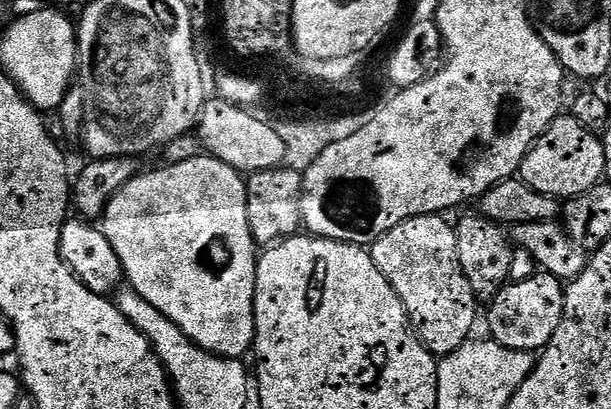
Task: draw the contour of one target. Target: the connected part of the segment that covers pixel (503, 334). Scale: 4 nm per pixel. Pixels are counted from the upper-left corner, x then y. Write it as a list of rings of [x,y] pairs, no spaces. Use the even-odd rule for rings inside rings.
[[[547,273],[534,274],[526,281],[505,283],[487,308],[491,338],[506,345],[506,349],[533,353],[543,351],[562,321],[564,288],[565,284],[561,280]]]

